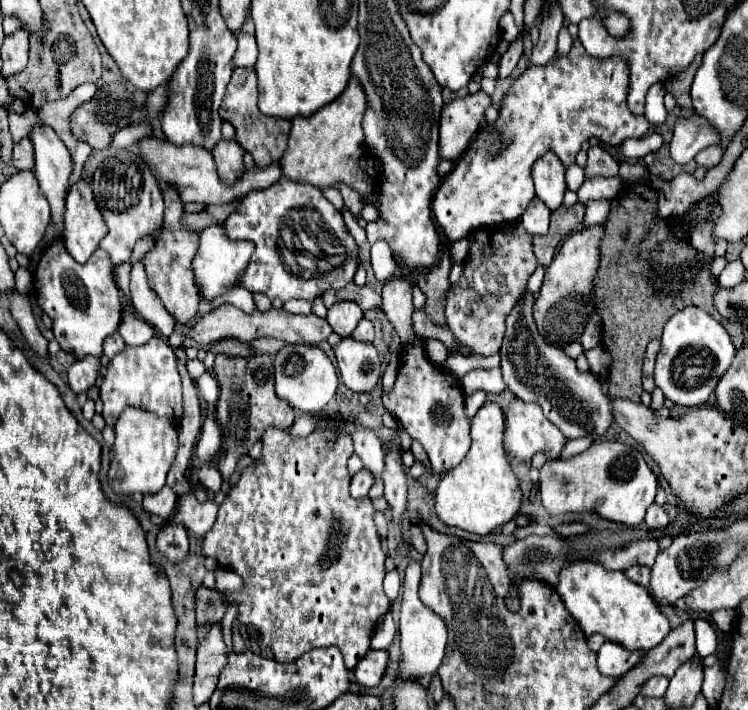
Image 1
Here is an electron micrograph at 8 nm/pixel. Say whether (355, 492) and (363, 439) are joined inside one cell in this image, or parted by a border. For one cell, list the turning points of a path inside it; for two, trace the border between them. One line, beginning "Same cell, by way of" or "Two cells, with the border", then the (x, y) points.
Two cells, with the border (363, 467), (372, 473), (372, 476), (375, 478), (375, 481)

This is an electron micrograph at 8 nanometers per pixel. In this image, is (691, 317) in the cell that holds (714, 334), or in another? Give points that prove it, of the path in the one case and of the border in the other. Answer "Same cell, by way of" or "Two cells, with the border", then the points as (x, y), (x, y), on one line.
Same cell, by way of (695, 331)

